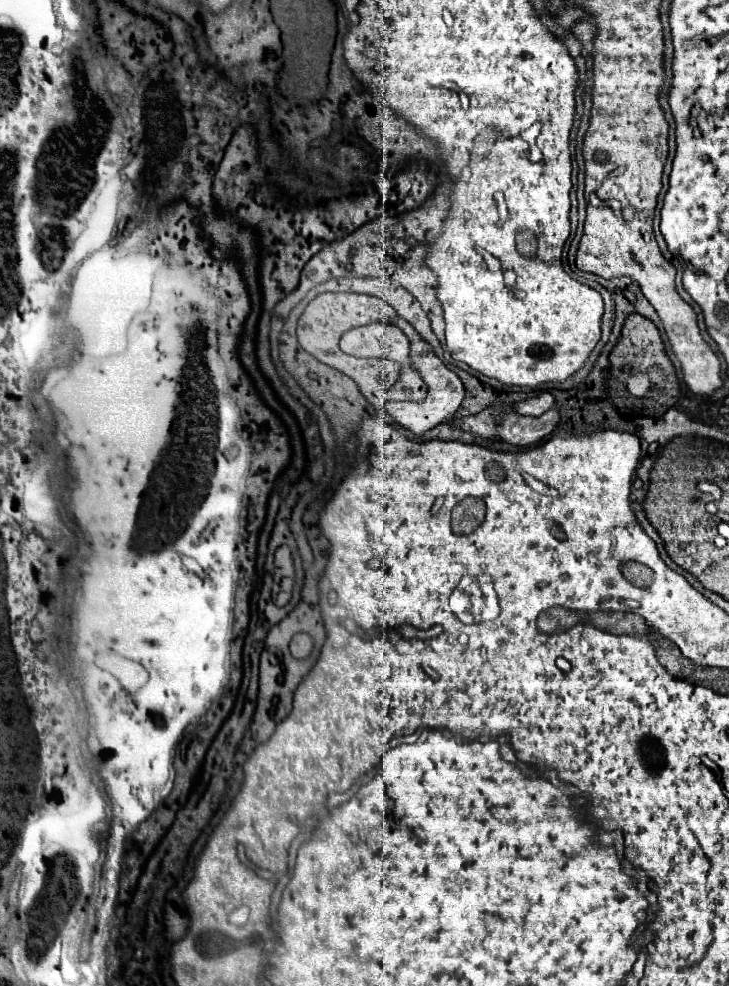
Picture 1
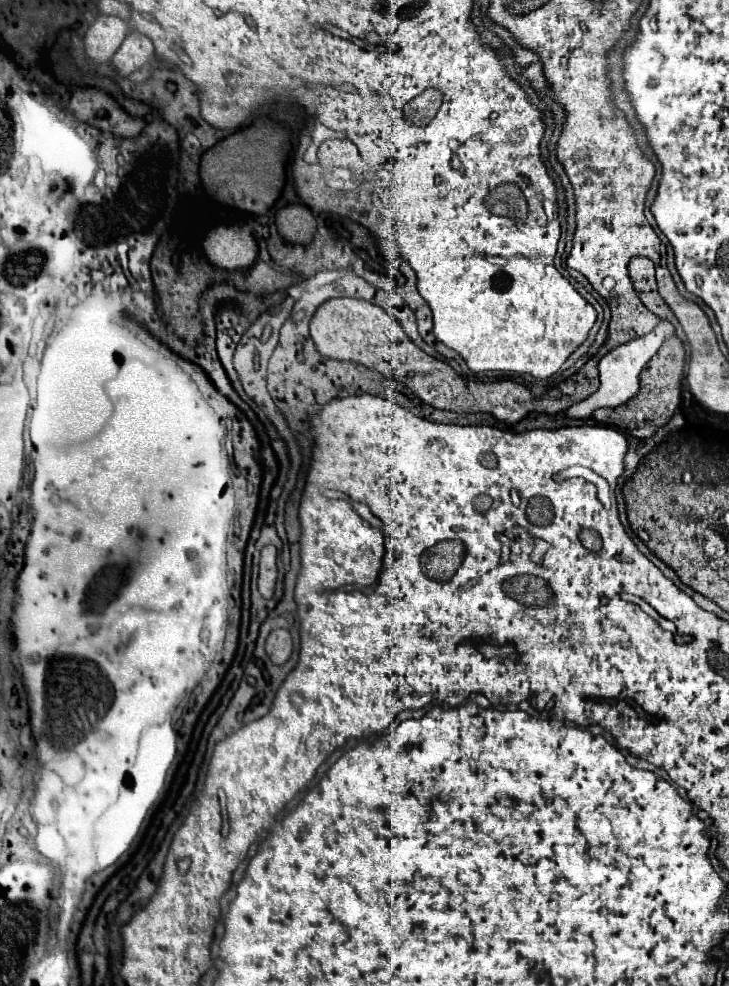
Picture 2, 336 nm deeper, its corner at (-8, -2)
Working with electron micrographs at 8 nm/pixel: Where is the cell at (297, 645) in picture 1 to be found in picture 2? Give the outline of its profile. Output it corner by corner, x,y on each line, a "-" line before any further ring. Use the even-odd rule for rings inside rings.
274,629
266,639
266,653
274,665
282,665
292,655
292,637
286,629

